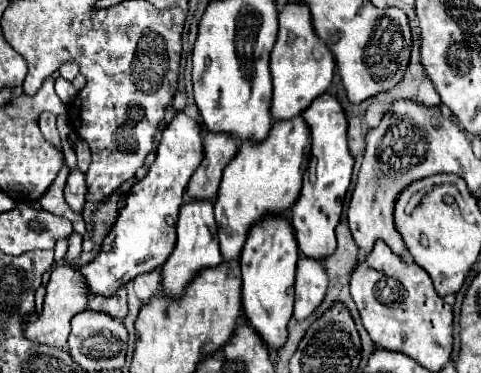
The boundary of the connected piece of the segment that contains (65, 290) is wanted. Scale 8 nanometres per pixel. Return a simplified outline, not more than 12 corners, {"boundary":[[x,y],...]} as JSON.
{"boundary":[[55,266],[43,310],[25,336],[65,346],[69,320],[87,308],[75,266]]}

